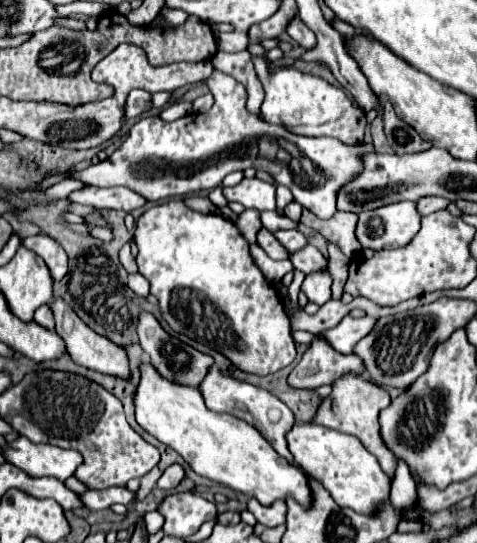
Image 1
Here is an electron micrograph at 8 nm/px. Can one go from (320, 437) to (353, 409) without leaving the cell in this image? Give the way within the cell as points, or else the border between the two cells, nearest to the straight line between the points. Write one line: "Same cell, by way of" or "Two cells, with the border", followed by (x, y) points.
Two cells, with the border (313, 423), (358, 438), (378, 459), (382, 470), (384, 470), (391, 481)

